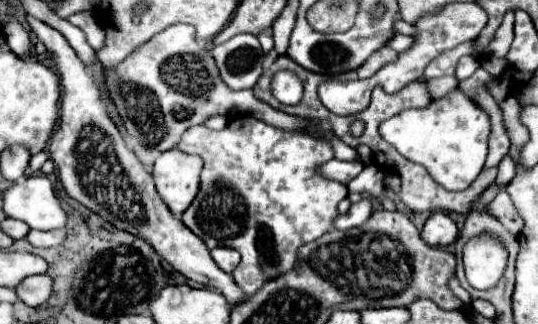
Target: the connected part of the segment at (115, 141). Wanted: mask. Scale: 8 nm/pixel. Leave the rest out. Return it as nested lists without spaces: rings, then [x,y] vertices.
[[[28,16],[28,24],[50,52],[60,76],[62,112],[58,130],[48,140],[48,154],[58,168],[66,194],[78,204],[86,206],[90,212],[110,222],[114,228],[122,228],[122,232],[130,232],[132,236],[146,240],[154,252],[162,256],[162,260],[172,264],[172,268],[184,274],[188,280],[220,290],[230,306],[246,298],[246,294],[242,294],[234,284],[232,276],[216,266],[206,244],[192,230],[188,230],[158,196],[152,174],[140,162],[136,152],[126,144],[124,134],[108,114],[102,92],[94,84],[92,74],[70,48],[66,38],[58,30],[42,24],[40,20],[34,20],[32,16]]]

